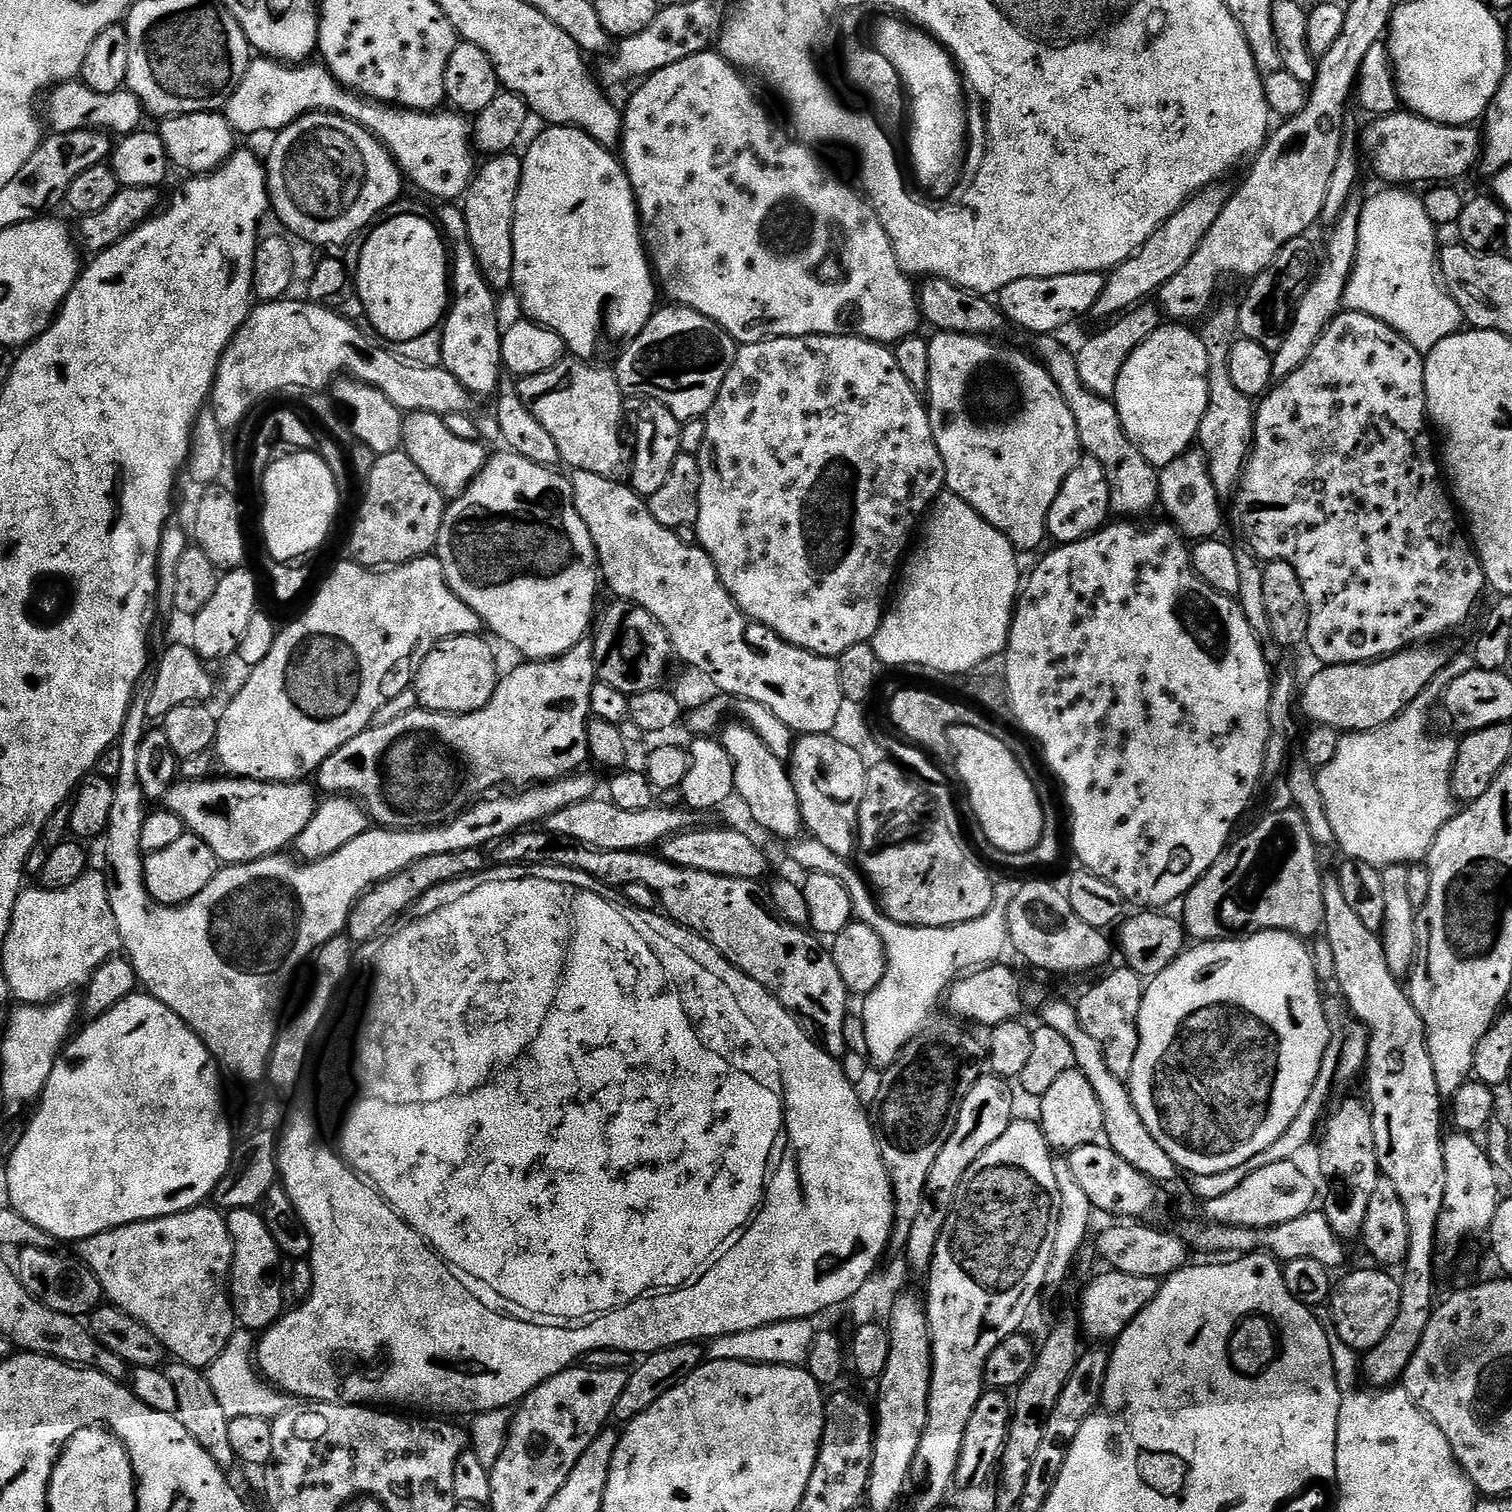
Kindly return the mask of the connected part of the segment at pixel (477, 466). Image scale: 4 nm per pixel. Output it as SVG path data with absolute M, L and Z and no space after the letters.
M409 412L404 416L404 443L402 451L438 486L449 501L457 500L478 478L478 474L488 463L490 452L483 448L483 443L466 442L466 438L458 438L450 434L450 426L446 426L444 417L429 412Z

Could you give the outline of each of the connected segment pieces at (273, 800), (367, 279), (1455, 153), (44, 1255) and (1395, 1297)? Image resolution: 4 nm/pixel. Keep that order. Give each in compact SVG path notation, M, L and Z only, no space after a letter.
M177 779L171 790L165 794L162 804L167 811L173 812L184 823L185 829L191 835L202 838L202 842L206 842L206 846L214 850L217 861L224 866L249 864L267 856L283 853L287 849L284 847L291 847L298 834L302 834L318 807L317 791L307 781L296 781L292 784L265 784L263 780L214 779Z
M396 216L385 224L379 224L363 237L365 240L360 248L360 261L354 264L354 292L358 300L360 296L366 320L376 320L376 324L380 324L377 332L388 332L388 336L400 336L400 340L404 340L404 336L416 336L416 332L424 332L428 324L436 324L436 316L446 315L450 303L450 252L441 229L424 216Z
M1401 110L1381 116L1371 121L1372 125L1362 132L1362 148L1372 155L1372 168L1392 186L1416 186L1412 184L1431 185L1433 182L1456 182L1459 176L1475 169L1482 155L1482 132L1479 127L1470 124L1439 124L1417 116L1415 112Z
M37 1248L19 1249L18 1275L22 1286L26 1286L26 1290L33 1298L42 1301L47 1308L58 1314L77 1318L91 1317L105 1299L98 1278L88 1267L81 1264L79 1259L73 1258L71 1255L69 1255L70 1257L59 1256L58 1253L59 1251L56 1250L43 1252Z
M1360 1268L1350 1273L1341 1284L1339 1281L1330 1301L1334 1326L1338 1326L1338 1338L1342 1338L1342 1342L1357 1354L1369 1352L1382 1342L1382 1338L1386 1338L1400 1309L1399 1279L1391 1271L1372 1268Z

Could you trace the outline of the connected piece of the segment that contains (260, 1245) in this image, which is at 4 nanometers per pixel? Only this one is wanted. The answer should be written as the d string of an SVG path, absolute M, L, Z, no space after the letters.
M233 1208L226 1219L234 1253L230 1277L232 1307L237 1321L247 1331L260 1334L285 1315L286 1284L280 1281L280 1272L276 1269L282 1261L282 1253L274 1238L270 1238L270 1230L266 1230L263 1215L256 1208Z

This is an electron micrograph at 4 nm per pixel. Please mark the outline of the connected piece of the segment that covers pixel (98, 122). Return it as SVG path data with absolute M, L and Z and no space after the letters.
M79 79L69 80L67 84L58 84L49 88L42 100L42 120L52 127L53 133L73 132L74 130L90 130L91 132L107 132L109 134L127 134L135 132L146 120L144 107L133 92L121 90L110 94L98 94L90 90Z

